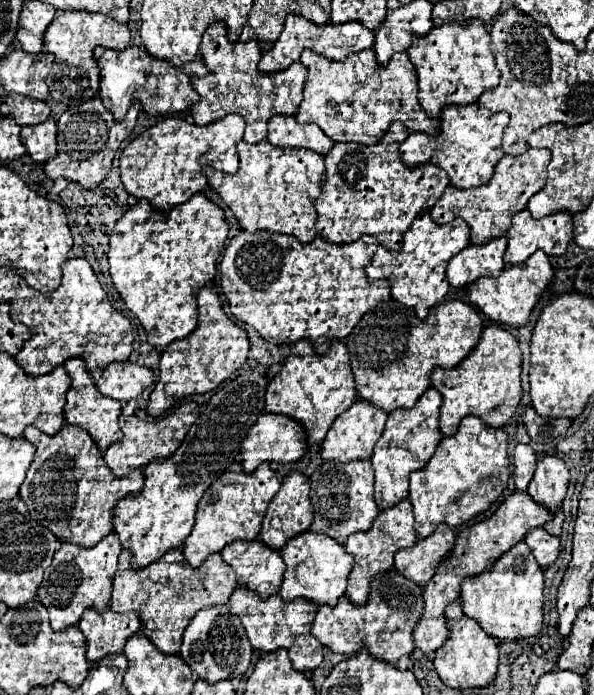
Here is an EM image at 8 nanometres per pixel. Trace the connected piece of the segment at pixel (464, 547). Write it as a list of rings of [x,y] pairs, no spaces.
[[[514,492],[506,498],[506,502],[500,504],[500,508],[486,520],[462,530],[458,534],[454,552],[440,564],[436,570],[436,576],[424,586],[424,616],[414,628],[414,642],[416,648],[420,648],[424,654],[436,652],[446,640],[448,640],[448,628],[446,628],[446,616],[444,610],[448,604],[456,602],[460,598],[460,578],[472,578],[492,568],[492,564],[502,556],[502,552],[510,550],[518,542],[524,540],[528,530],[540,528],[550,520],[550,512],[542,508],[540,504],[534,504],[526,492]]]

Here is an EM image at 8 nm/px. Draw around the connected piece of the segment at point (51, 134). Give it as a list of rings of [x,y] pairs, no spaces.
[[[48,118],[36,126],[22,128],[22,142],[36,162],[48,162],[56,156],[56,122]]]

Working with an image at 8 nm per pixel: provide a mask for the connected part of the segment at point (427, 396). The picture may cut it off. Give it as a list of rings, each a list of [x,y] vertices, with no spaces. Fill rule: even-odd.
[[[428,388],[414,408],[410,410],[394,410],[388,414],[386,430],[380,436],[374,456],[372,456],[372,468],[374,468],[374,500],[378,510],[386,510],[396,506],[400,500],[408,498],[408,476],[416,470],[422,470],[428,460],[432,458],[438,442],[442,440],[440,428],[438,428],[438,412],[442,406],[442,396],[434,388]]]

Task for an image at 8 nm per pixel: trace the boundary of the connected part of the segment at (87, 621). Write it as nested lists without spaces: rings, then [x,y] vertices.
[[[88,608],[80,622],[80,632],[86,636],[86,658],[98,662],[108,654],[120,654],[130,636],[140,632],[140,618],[134,612],[116,614],[112,610],[98,612]]]

